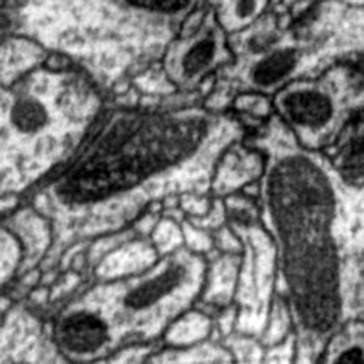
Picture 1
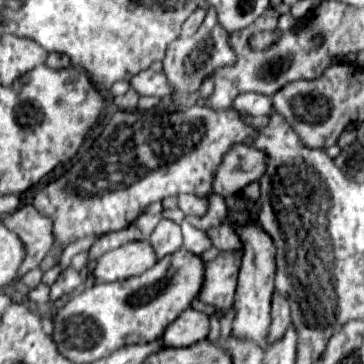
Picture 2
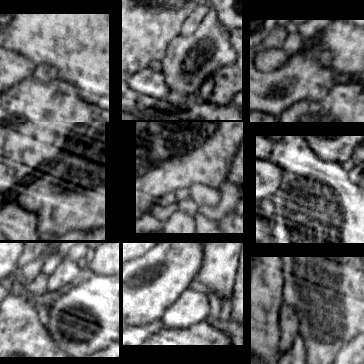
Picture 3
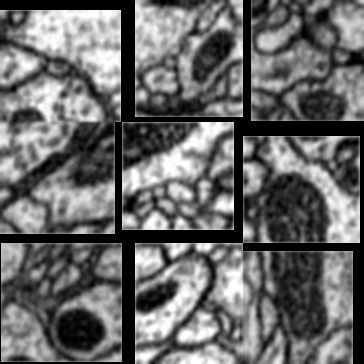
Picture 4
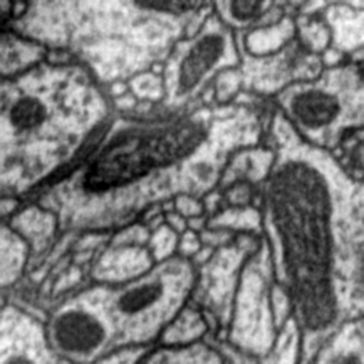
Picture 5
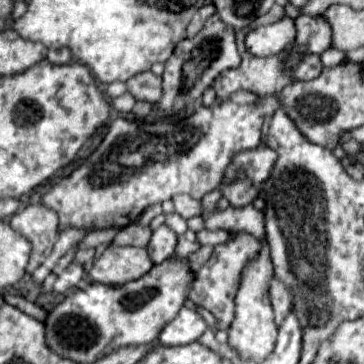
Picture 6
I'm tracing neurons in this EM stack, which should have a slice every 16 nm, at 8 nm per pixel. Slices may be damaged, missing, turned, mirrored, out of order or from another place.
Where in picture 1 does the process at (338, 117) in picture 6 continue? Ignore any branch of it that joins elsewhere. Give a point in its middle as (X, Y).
(318, 110)

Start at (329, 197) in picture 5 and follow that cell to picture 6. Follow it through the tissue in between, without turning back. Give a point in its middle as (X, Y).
(315, 215)

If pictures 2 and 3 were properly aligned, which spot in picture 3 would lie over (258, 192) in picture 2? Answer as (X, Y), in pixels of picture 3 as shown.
(271, 206)

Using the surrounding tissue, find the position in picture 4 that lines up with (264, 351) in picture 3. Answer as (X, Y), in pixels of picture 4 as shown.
(244, 345)

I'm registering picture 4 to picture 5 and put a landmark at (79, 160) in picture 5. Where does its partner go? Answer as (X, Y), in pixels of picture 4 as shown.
(72, 151)

